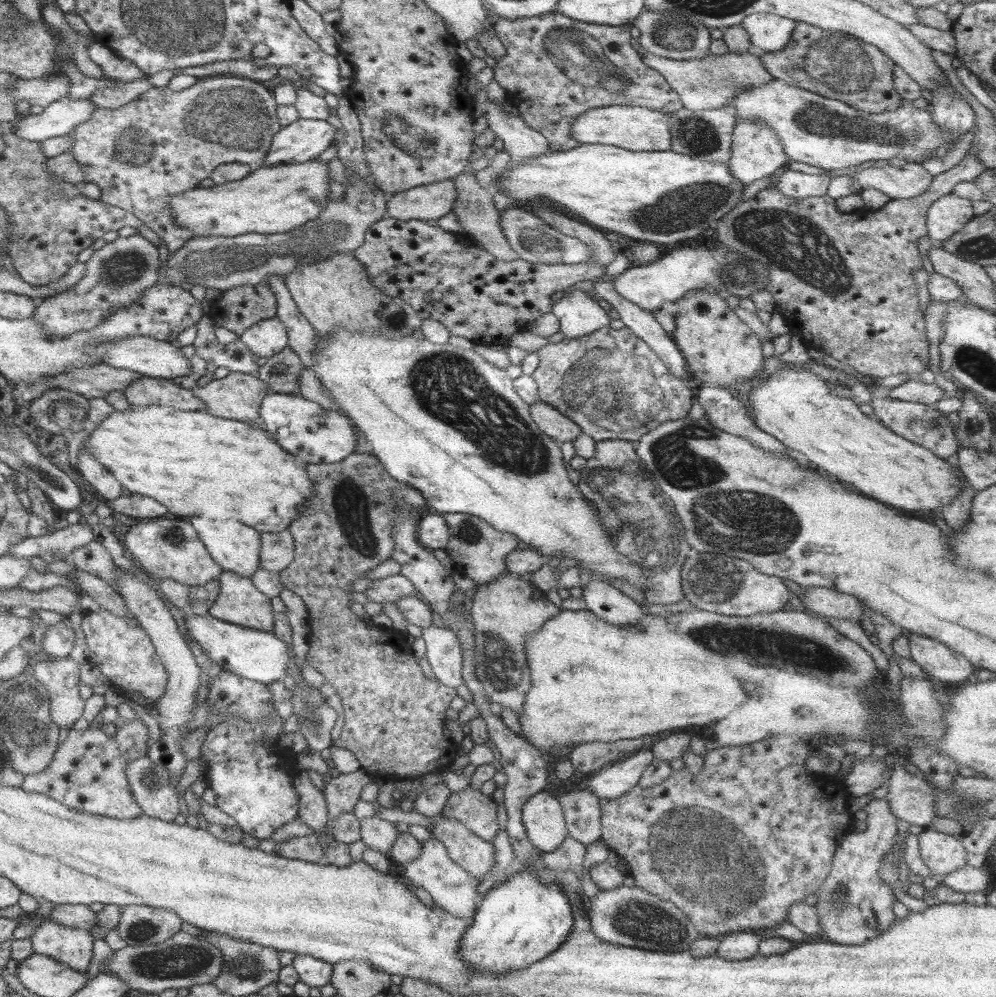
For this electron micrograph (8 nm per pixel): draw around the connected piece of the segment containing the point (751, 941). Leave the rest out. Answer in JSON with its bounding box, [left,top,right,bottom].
[716,931,762,960]

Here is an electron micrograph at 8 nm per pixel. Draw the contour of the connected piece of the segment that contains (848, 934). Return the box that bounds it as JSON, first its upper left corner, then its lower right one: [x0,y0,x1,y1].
[814,799,898,944]

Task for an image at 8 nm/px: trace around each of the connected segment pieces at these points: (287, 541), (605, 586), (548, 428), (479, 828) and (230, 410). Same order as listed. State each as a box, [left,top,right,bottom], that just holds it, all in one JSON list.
[[260,529,295,573],[582,576,645,626],[529,400,583,444],[440,785,499,843],[190,371,270,423]]

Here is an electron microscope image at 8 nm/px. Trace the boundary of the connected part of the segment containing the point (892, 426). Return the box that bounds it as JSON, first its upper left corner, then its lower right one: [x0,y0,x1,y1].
[870,397,960,461]

